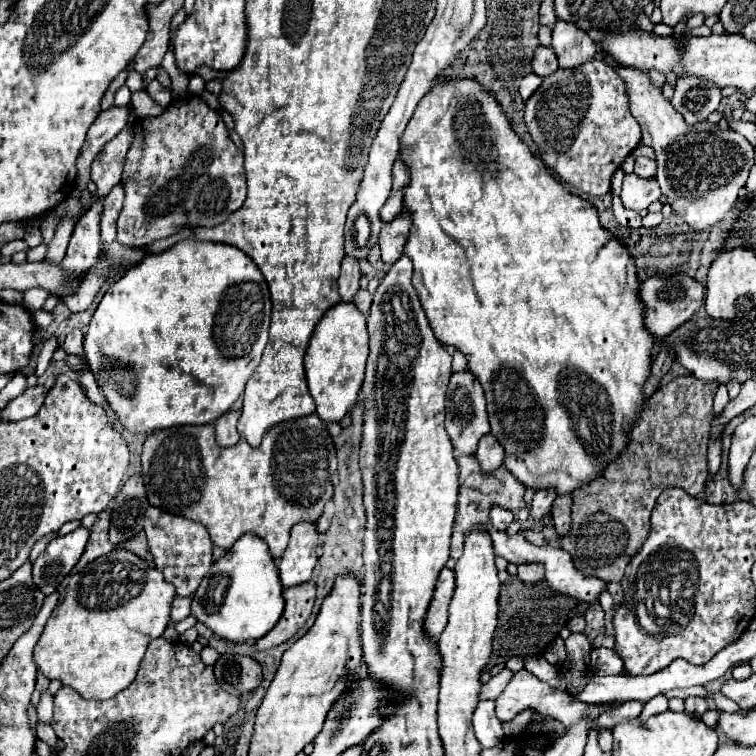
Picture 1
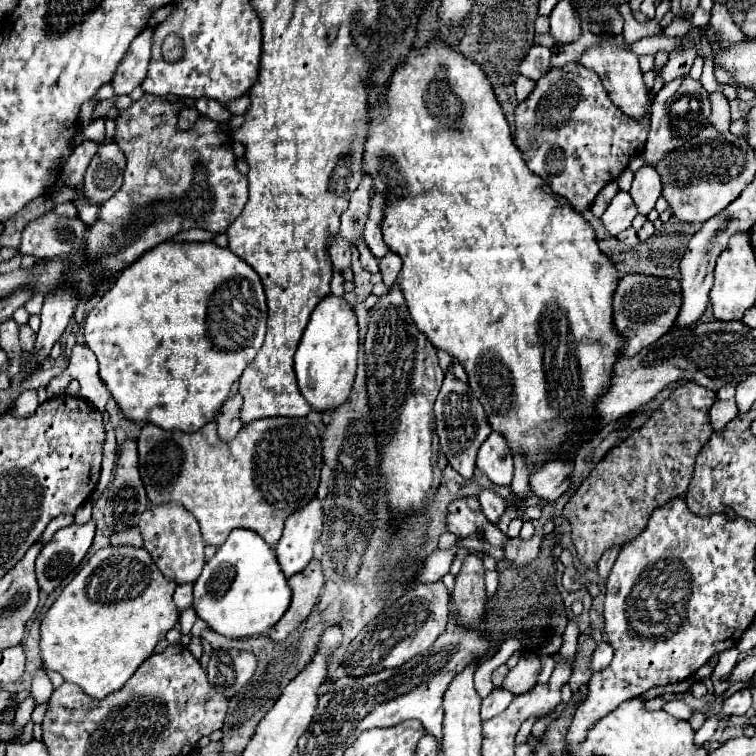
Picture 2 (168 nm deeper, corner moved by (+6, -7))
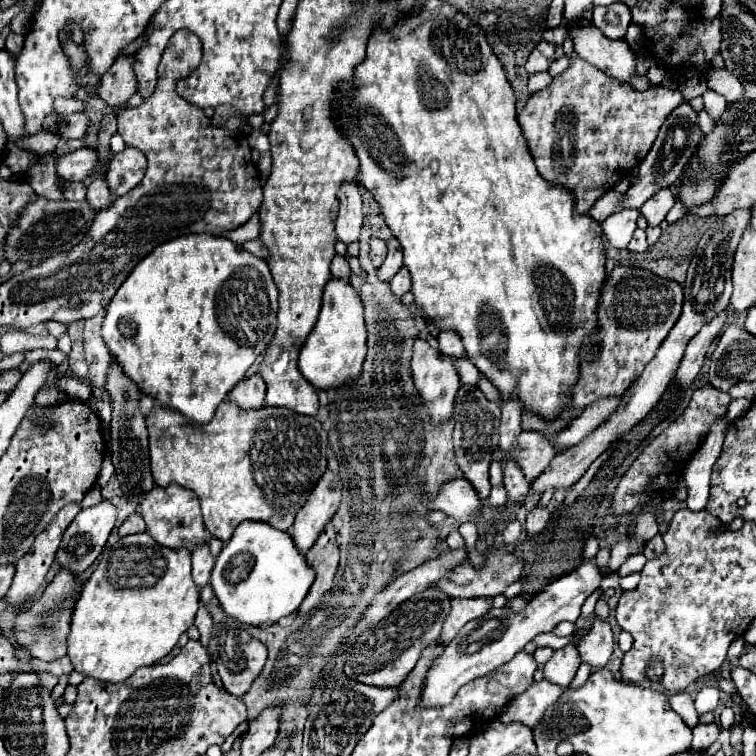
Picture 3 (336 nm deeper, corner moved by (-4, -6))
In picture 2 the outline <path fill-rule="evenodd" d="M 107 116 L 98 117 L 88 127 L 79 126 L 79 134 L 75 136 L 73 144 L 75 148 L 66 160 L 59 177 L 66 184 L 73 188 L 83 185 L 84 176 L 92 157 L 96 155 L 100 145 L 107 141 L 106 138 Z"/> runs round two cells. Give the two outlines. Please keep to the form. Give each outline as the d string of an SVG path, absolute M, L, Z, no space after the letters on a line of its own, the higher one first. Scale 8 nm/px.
M107 116L98 117L98 119L89 123L88 127L79 126L79 134L75 136L73 144L78 146L78 144L83 143L85 140L97 141L98 143L107 141L106 119L108 119Z
M85 140L72 150L71 155L66 160L59 177L66 184L73 188L83 185L84 176L92 157L96 155L102 143Z

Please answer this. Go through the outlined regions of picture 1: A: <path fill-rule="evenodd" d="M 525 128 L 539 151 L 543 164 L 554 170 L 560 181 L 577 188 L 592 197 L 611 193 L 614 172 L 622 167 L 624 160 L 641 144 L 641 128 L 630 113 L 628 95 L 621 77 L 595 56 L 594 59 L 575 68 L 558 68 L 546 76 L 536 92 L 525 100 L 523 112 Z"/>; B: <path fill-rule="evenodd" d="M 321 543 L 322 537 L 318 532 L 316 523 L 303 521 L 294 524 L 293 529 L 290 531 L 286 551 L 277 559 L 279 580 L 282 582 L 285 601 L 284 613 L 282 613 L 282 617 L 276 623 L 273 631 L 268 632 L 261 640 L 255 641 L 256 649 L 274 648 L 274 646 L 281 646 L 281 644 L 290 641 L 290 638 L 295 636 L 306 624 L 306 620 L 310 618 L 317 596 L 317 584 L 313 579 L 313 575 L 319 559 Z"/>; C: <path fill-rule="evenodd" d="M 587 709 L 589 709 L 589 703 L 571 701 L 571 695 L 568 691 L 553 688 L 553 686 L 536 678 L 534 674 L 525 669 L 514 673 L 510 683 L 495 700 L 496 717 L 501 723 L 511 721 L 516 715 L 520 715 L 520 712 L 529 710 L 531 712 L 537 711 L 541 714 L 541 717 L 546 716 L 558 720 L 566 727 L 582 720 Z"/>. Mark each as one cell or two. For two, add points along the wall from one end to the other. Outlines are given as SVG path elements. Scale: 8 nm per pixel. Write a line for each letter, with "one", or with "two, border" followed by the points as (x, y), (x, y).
A: one
B: two, border (312, 579), (310, 578), (295, 586), (283, 589)
C: one

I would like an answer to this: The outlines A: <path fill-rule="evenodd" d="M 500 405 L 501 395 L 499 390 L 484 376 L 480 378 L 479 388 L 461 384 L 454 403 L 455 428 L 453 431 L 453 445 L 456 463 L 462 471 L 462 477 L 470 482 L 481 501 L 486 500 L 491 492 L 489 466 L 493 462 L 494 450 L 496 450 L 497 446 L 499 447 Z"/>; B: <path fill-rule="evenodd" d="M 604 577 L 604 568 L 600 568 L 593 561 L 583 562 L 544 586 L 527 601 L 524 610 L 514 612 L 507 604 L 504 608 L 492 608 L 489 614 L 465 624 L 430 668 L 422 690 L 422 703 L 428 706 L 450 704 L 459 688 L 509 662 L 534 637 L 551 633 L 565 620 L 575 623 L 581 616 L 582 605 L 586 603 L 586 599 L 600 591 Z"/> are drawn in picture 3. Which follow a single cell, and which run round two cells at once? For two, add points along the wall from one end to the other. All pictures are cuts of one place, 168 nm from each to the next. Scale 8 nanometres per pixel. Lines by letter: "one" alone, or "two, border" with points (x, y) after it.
A: two, border (479, 388), (490, 401), (500, 403)
B: one

